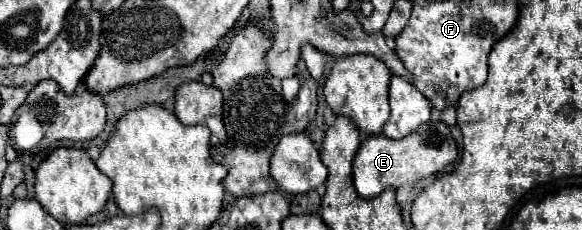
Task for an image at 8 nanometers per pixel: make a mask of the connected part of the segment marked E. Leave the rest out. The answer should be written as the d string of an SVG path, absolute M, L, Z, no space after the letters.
M428 121L400 141L388 139L386 135L374 135L360 145L354 157L352 163L354 187L362 197L372 199L388 187L398 189L402 185L412 185L426 175L442 173L444 167L456 159L456 155L458 155L456 141L450 133L450 127L442 121Z

